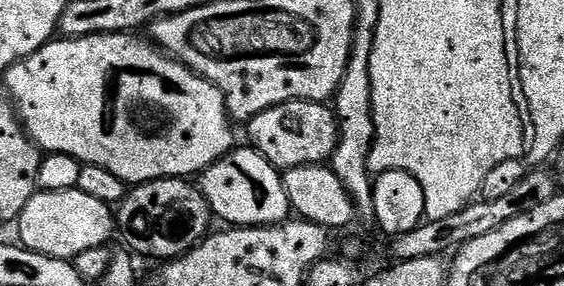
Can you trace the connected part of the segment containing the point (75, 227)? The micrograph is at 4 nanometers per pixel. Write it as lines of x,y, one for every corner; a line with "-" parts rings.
77,188
72,190
44,190
32,196
24,204
24,212
16,219
17,241
32,252
40,252
53,258
73,260
88,248
107,245
116,234
115,211
100,200
87,196

